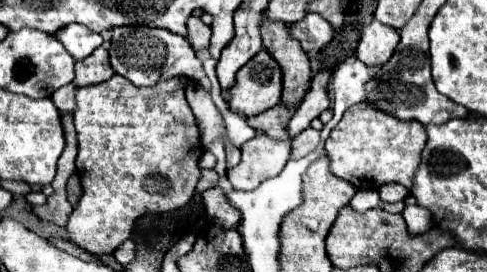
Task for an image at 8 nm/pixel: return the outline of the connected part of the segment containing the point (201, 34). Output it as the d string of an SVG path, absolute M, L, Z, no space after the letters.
M189 17L189 21L187 21L187 39L191 41L193 49L199 51L199 49L209 47L209 37L211 37L209 25L205 25L201 21L201 17Z

